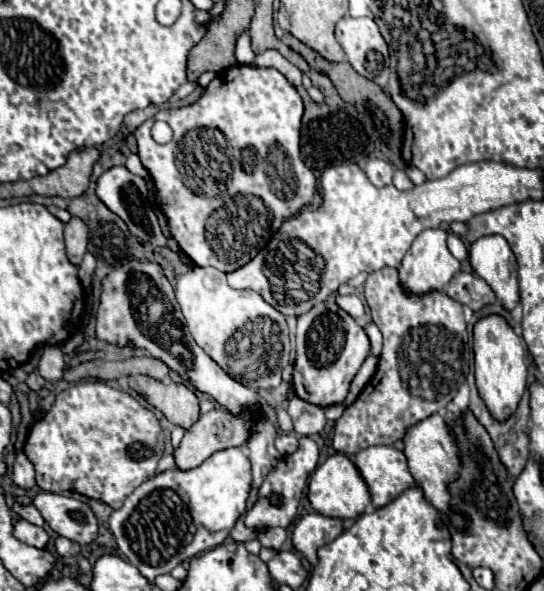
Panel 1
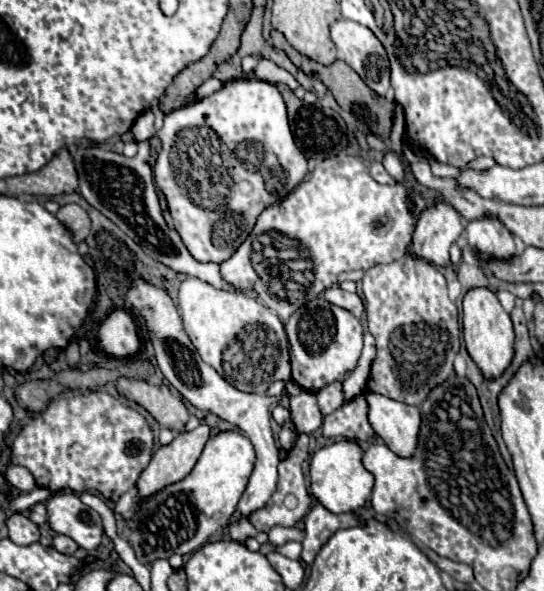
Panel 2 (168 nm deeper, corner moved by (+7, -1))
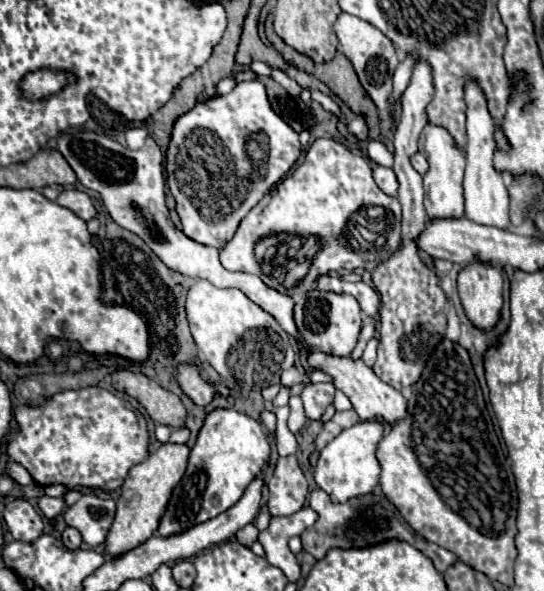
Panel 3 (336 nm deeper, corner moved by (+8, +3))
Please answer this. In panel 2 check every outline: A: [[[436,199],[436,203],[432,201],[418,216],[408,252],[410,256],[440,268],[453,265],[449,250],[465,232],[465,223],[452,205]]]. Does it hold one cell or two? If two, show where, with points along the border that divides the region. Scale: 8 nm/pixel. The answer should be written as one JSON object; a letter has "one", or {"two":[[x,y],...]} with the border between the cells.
{"A":"one"}

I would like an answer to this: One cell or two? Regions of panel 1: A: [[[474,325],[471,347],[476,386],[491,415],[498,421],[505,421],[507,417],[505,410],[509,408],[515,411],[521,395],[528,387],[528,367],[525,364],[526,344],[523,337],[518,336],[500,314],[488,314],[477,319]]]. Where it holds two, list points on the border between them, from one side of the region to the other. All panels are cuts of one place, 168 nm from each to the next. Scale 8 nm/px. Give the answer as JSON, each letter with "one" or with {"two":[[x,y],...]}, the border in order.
{"A":"one"}

